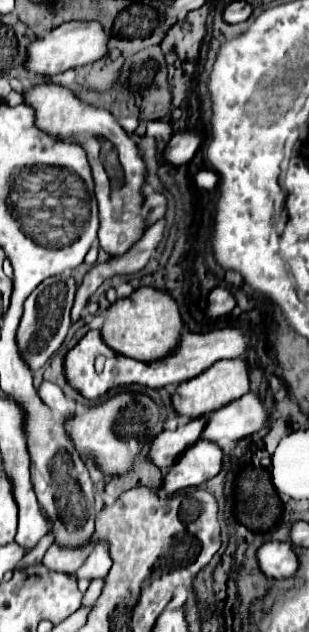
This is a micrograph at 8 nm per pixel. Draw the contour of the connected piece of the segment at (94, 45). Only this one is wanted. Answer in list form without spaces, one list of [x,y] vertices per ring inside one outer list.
[[[71,21],[71,23],[63,23],[57,29],[49,31],[45,37],[35,39],[33,43],[27,45],[27,59],[23,63],[23,67],[35,75],[43,75],[43,77],[51,77],[57,73],[63,73],[67,69],[73,67],[81,67],[81,65],[89,65],[93,61],[97,61],[101,55],[105,55],[107,51],[107,33],[103,33],[103,27],[95,21]]]

